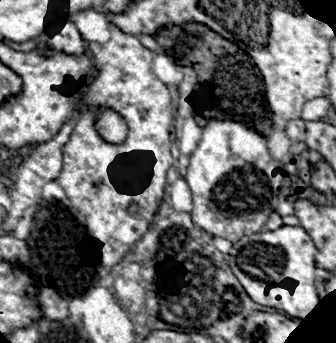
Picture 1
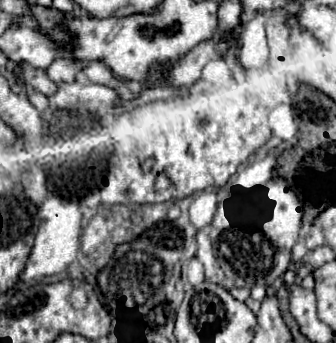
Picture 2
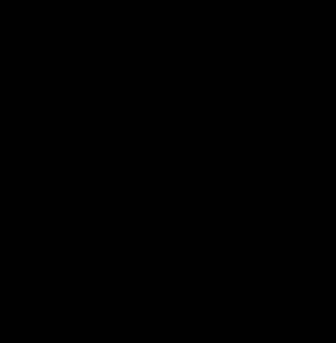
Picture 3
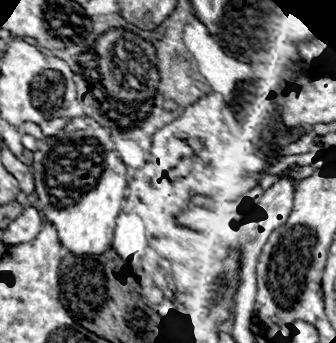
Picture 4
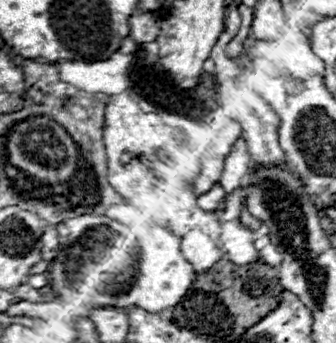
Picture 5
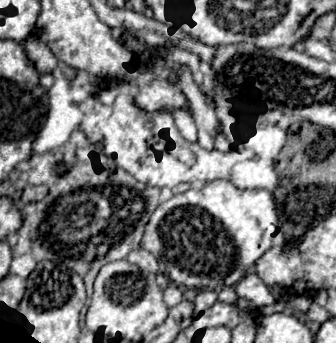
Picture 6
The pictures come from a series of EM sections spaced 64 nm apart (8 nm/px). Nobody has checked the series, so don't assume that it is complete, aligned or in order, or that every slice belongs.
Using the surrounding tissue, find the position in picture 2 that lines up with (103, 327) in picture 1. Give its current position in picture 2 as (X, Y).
(52, 241)

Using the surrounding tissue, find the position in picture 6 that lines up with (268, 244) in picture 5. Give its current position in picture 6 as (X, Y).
(290, 113)

